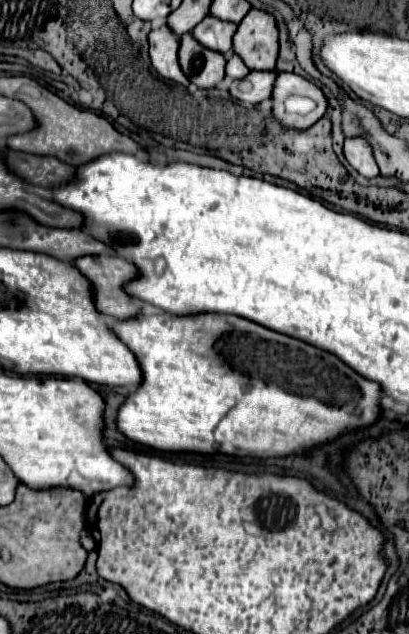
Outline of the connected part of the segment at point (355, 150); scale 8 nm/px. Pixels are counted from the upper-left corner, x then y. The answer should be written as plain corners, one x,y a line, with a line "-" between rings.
347,139
343,153
345,153
347,163
353,169
357,169
363,177
373,179
379,175
379,167
371,155
371,147
367,147
367,143
363,143
363,139

